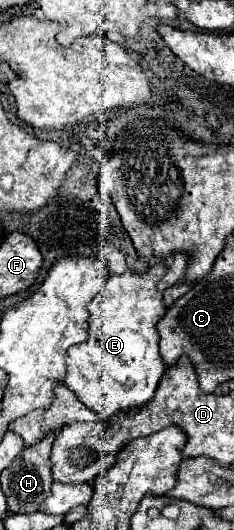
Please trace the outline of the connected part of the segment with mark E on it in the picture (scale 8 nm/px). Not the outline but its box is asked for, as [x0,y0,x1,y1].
[63,262,167,422]

